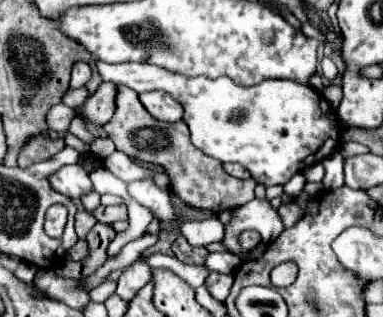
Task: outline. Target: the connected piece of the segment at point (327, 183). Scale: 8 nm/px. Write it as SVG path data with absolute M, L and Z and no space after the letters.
M335 152L333 156L325 158L323 164L325 164L325 178L323 178L325 190L337 190L339 186L343 186L343 156Z

